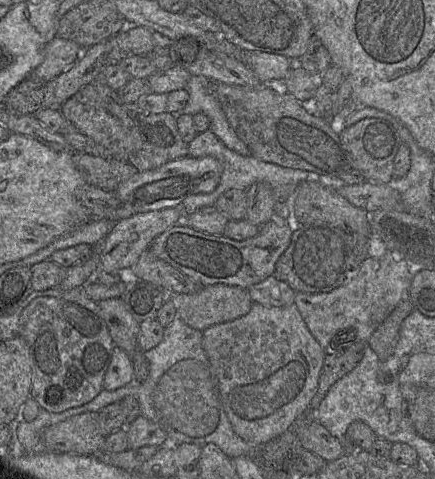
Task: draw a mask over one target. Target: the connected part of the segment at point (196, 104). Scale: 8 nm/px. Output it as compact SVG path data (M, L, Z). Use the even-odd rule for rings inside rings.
M191 76L185 89L189 93L189 100L178 114L195 115L204 113L209 119L209 129L229 149L243 155L250 156L247 145L237 136L227 121L220 102L213 94L213 81L203 76Z

